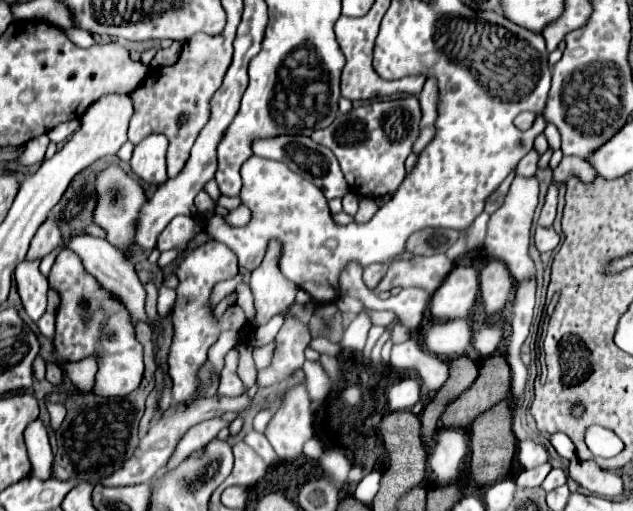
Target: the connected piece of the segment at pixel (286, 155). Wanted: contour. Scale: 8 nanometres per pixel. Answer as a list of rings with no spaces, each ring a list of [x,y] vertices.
[[[276,136],[272,140],[258,140],[256,144],[252,144],[254,154],[262,156],[262,158],[272,158],[272,160],[280,160],[286,166],[290,164],[290,168],[298,174],[302,174],[306,180],[310,180],[312,184],[316,184],[320,190],[324,190],[324,196],[328,200],[332,198],[342,198],[348,194],[348,182],[338,166],[336,156],[332,156],[332,152],[326,146],[320,146],[316,142],[312,142],[308,136]]]

